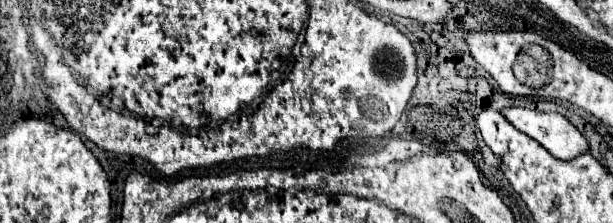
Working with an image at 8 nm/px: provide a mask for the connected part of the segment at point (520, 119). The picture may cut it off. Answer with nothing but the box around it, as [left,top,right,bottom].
[500,107,588,159]

